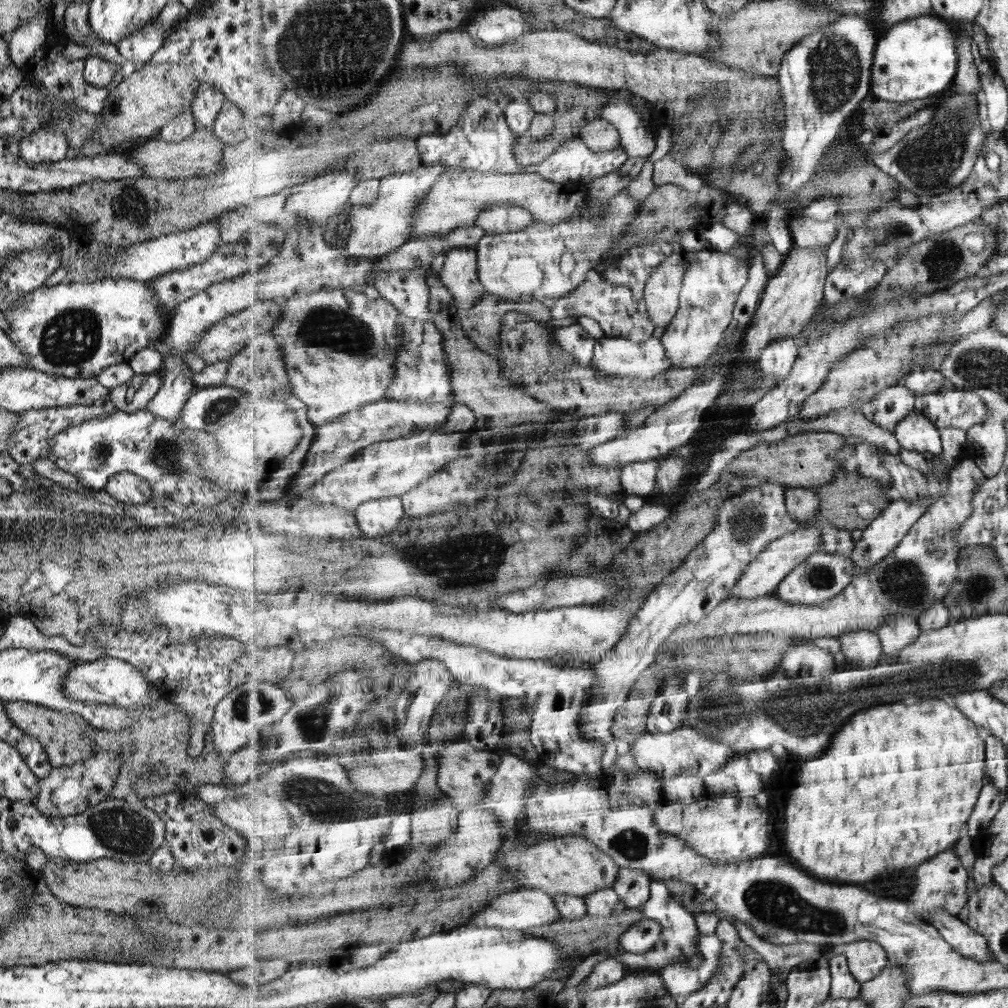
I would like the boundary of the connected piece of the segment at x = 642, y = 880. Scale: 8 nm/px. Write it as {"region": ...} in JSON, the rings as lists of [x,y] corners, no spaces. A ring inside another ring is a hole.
{"region":[[[622,868],[613,887],[628,909],[639,909],[650,899],[652,881],[644,870]]]}

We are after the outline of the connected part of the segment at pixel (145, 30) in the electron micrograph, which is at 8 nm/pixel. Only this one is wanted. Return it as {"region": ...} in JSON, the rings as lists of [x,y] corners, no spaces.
{"region":[[[152,16],[150,21],[141,28],[117,42],[116,49],[119,51],[120,60],[126,60],[131,66],[140,67],[150,62],[152,54],[159,50],[161,43],[169,30],[163,32],[159,27],[153,27],[156,16]]]}

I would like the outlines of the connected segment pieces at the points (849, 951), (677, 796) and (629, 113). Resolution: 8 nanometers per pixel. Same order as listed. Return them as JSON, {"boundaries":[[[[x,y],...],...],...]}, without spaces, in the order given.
{"boundaries":[[[[873,939],[837,945],[835,952],[843,953],[848,958],[851,972],[861,984],[877,978],[889,965],[888,952]]],[[[685,773],[673,778],[665,778],[662,775],[656,777],[661,782],[662,800],[669,800],[667,804],[671,804],[671,800],[691,804],[708,795],[703,786],[703,776]]],[[[604,89],[608,103],[600,118],[609,121],[620,132],[623,150],[630,156],[649,157],[655,152],[655,138],[632,105],[633,94],[625,89]]]]}

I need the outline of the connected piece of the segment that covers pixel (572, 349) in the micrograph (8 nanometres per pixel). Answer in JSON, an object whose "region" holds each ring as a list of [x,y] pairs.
{"region":[[[579,321],[574,325],[557,328],[555,334],[557,343],[564,348],[570,358],[584,366],[592,364],[598,339],[593,338]]]}

